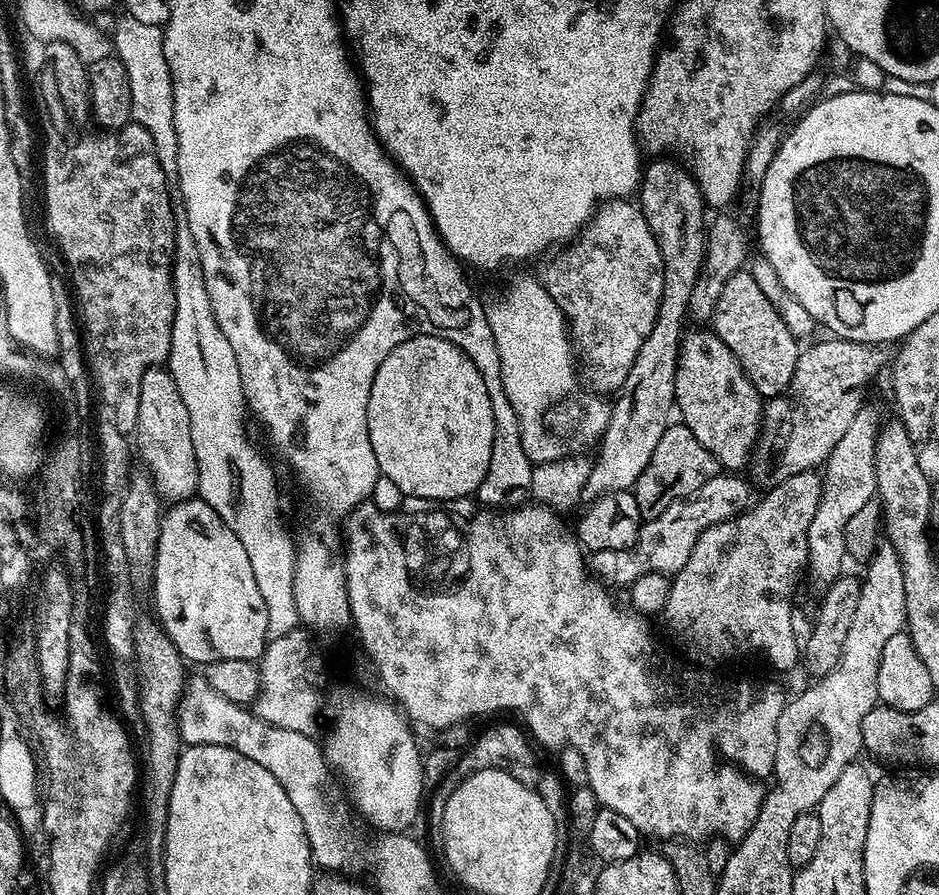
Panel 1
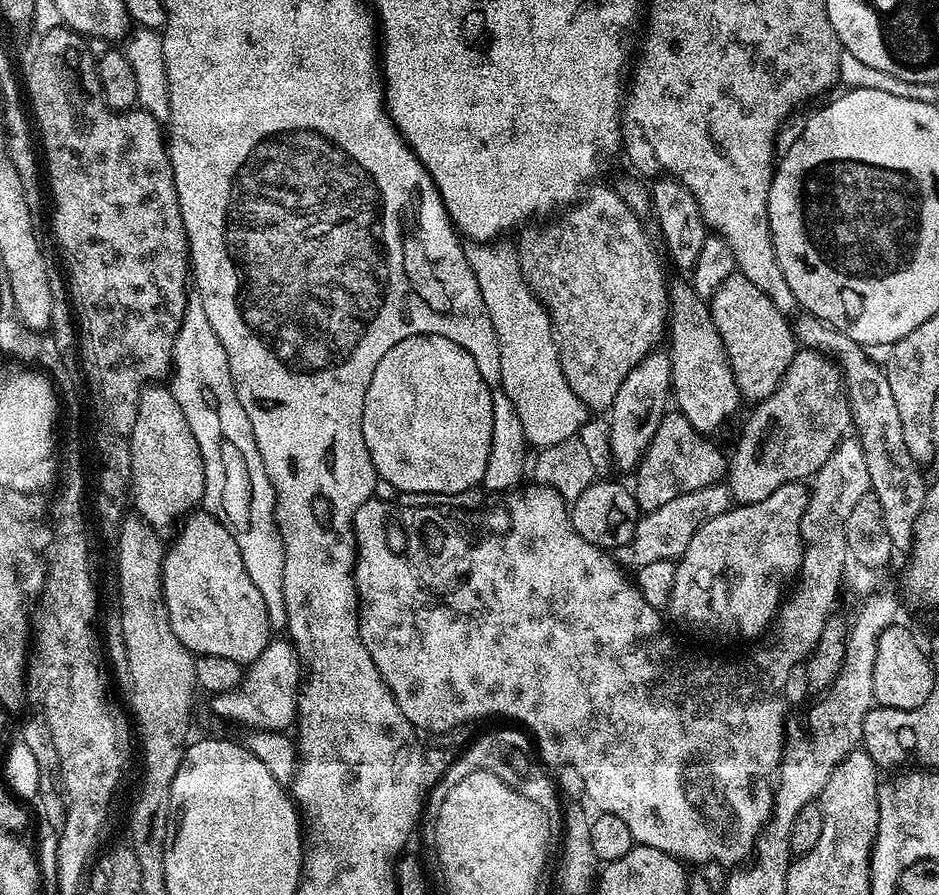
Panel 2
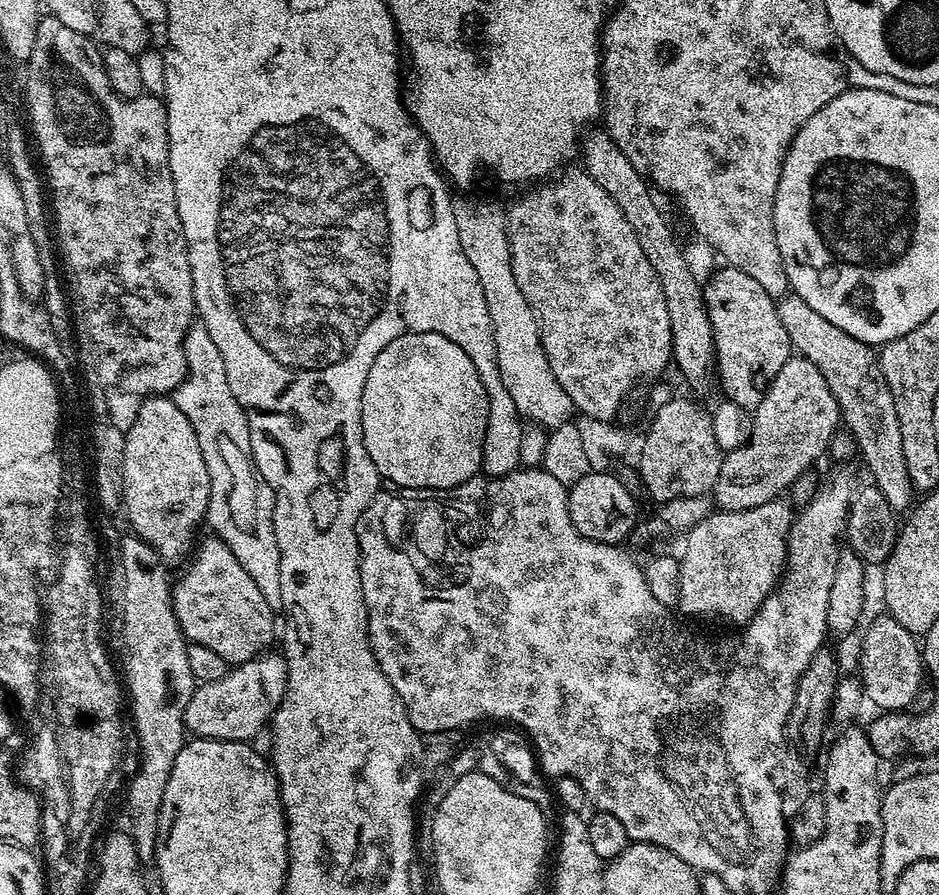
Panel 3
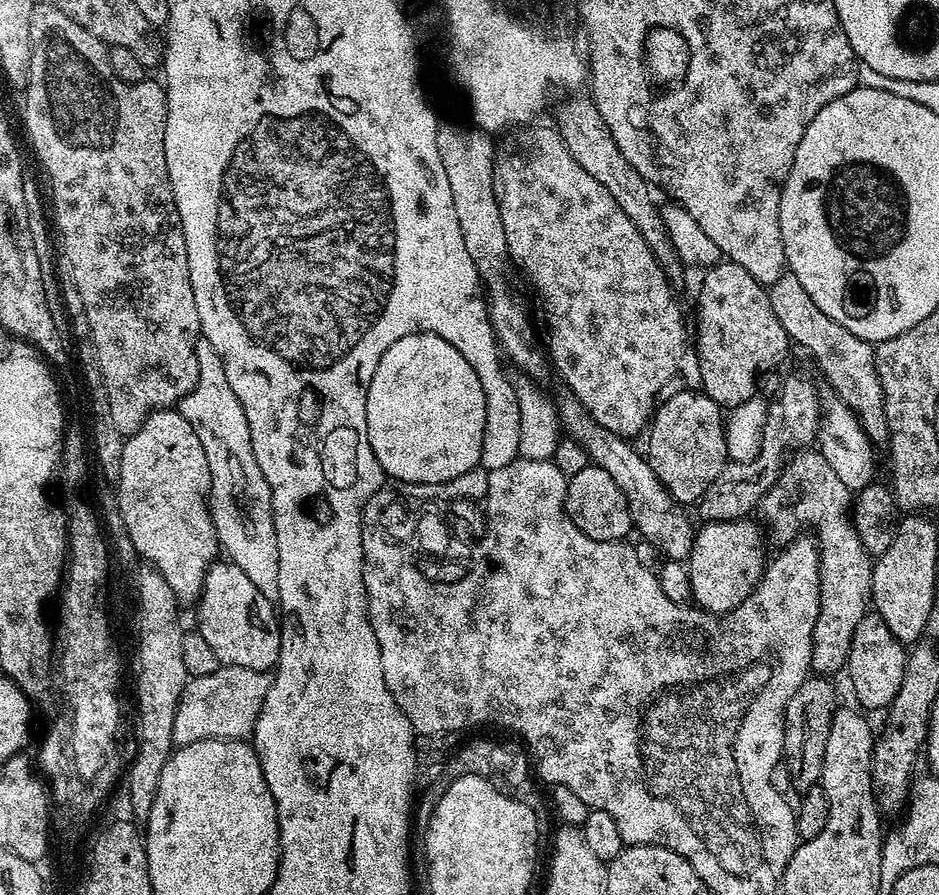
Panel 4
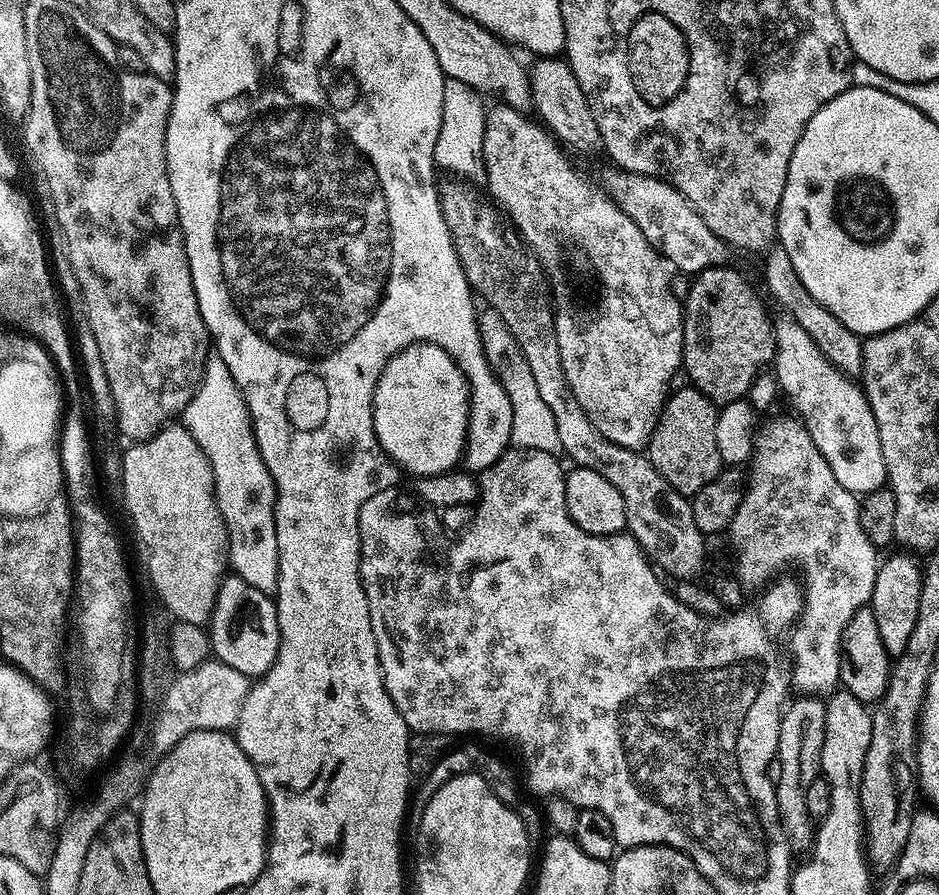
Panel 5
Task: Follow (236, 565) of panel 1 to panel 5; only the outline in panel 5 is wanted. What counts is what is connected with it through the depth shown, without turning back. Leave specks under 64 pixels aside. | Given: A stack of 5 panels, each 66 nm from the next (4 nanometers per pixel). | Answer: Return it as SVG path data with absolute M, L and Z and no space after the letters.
M235 574L225 575L216 594L216 605L206 628L212 641L212 656L226 666L234 666L249 678L265 676L276 660L280 645L280 631L273 597L254 590Z

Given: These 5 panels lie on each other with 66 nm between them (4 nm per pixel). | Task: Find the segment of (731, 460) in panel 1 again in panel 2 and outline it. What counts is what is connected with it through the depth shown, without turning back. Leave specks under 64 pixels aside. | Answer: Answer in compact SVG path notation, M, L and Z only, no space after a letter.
M673 283L668 289L666 340L672 343L667 345L666 351L670 358L675 407L688 419L690 426L694 426L694 430L716 434L712 432L718 431L739 410L742 397L734 382L718 326L714 326L709 303L695 292L691 283Z

